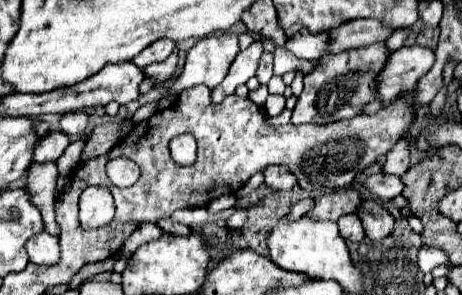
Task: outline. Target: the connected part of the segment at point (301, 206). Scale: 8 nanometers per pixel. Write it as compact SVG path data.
M301 199L301 201L297 201L297 203L289 209L289 219L299 219L299 217L303 217L303 215L311 209L311 205L313 205L311 199Z

